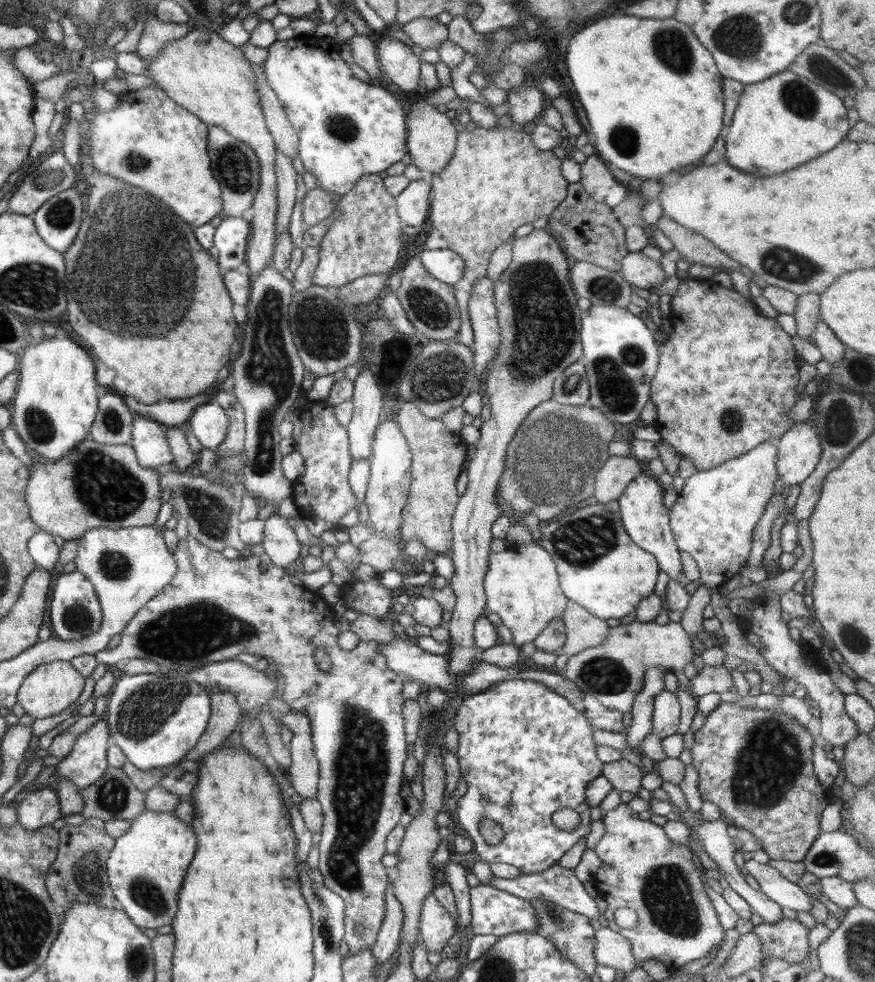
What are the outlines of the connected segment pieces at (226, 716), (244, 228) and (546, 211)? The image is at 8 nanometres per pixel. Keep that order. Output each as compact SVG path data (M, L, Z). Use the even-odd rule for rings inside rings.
M209 692L211 700L211 713L208 726L202 733L196 746L185 754L184 760L200 760L211 750L224 744L224 740L239 725L242 710L231 692Z
M229 216L215 228L213 245L218 250L217 261L222 270L247 270L247 244L251 225L242 217Z
M477 126L473 132L458 132L449 164L427 178L433 194L428 216L432 226L465 262L465 273L453 286L460 312L456 340L473 349L468 303L474 283L486 276L492 252L504 242L513 242L519 226L551 214L566 198L569 182L562 176L561 160L552 151L536 148L529 131L501 126L492 130Z

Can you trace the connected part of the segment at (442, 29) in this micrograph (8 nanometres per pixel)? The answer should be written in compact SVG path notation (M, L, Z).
M415 18L406 24L400 25L414 44L418 44L423 50L435 48L447 39L448 27L445 19L441 18Z

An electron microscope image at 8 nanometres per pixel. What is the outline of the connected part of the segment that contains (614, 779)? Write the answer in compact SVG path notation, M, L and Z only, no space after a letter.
M621 758L616 762L604 763L601 775L608 778L614 789L636 795L641 789L640 781L645 774L646 771Z

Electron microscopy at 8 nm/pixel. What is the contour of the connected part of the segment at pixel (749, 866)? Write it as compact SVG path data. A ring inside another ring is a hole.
M752 859L745 861L743 871L756 879L759 890L782 908L791 908L797 913L810 913L812 910L812 899L807 892L804 892L797 883L781 876L776 868Z

